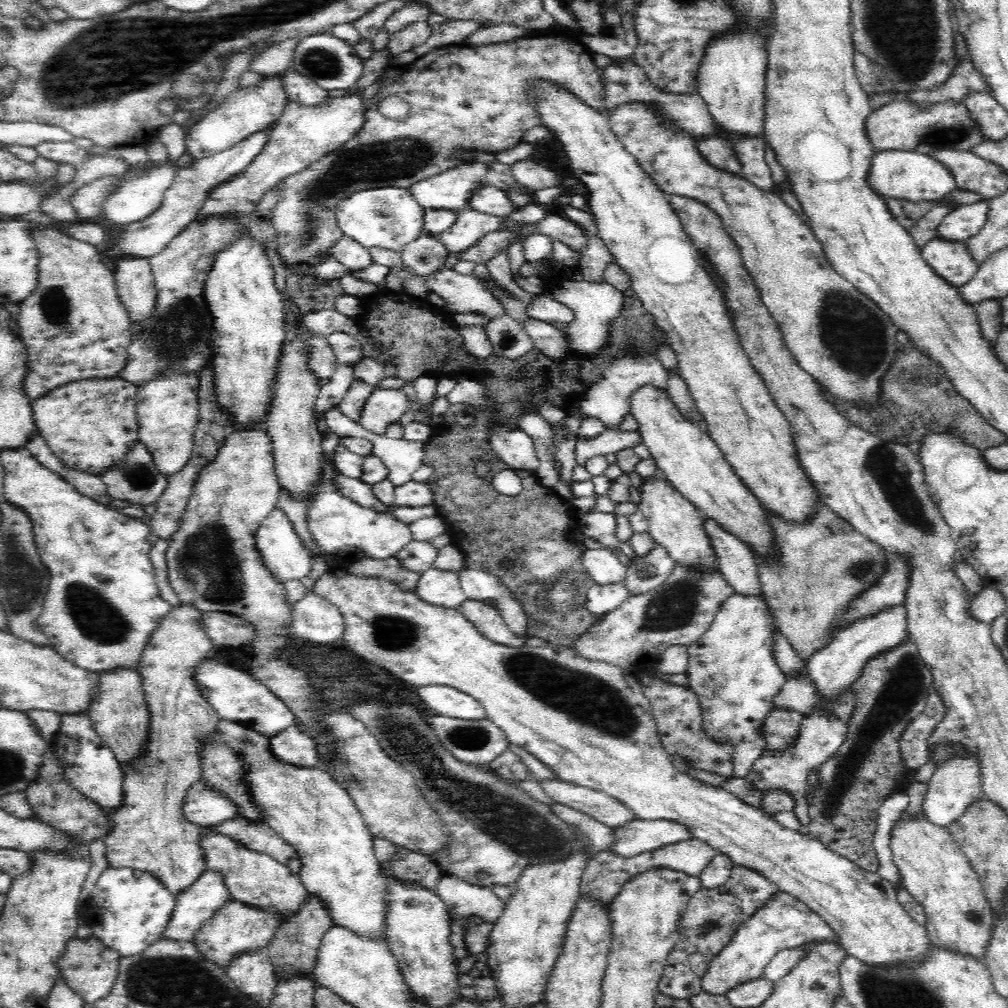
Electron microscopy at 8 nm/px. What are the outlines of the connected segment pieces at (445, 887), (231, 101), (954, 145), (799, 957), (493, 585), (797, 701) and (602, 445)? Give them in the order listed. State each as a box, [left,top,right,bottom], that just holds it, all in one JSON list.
[[440,875,508,924],[185,73,290,159],[864,97,982,153],[764,939,822,981],[457,567,529,640],[775,678,816,714],[576,430,643,468]]

